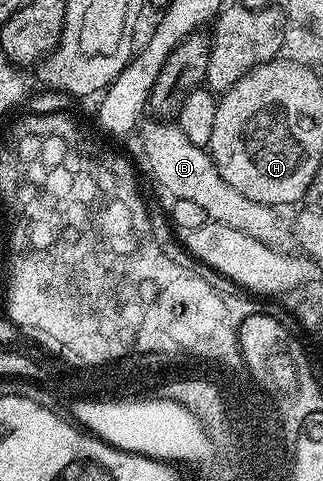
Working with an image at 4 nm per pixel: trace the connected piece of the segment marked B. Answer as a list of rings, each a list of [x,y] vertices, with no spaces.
[[[153,121],[157,123],[142,122],[139,127],[141,135],[141,147],[145,150],[145,159],[153,170],[153,179],[173,199],[183,201],[195,201],[203,208],[203,213],[209,215],[210,220],[222,223],[231,229],[239,229],[239,233],[247,233],[247,237],[255,237],[255,241],[263,241],[263,245],[278,249],[288,248],[291,243],[291,227],[285,224],[285,219],[278,208],[268,207],[265,203],[251,201],[239,193],[239,189],[231,189],[223,177],[219,177],[219,169],[215,169],[215,161],[209,156],[208,150],[199,145],[191,145],[191,140],[183,134],[183,129],[177,127],[173,121]]]

